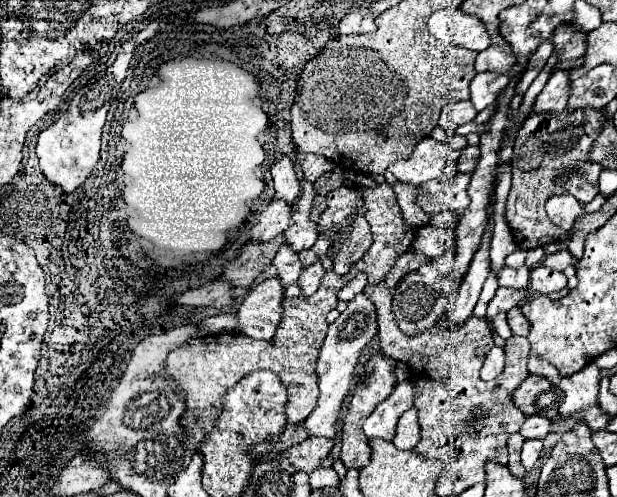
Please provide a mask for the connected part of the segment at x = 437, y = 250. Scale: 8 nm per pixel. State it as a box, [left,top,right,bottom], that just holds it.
[414,227,456,259]

